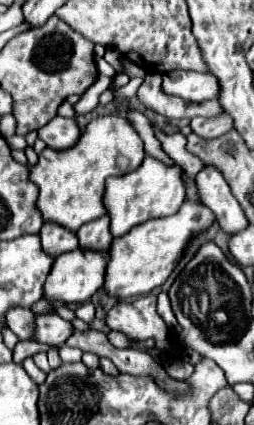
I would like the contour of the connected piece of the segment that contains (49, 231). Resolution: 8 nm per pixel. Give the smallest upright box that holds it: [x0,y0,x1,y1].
[39,225,77,257]

